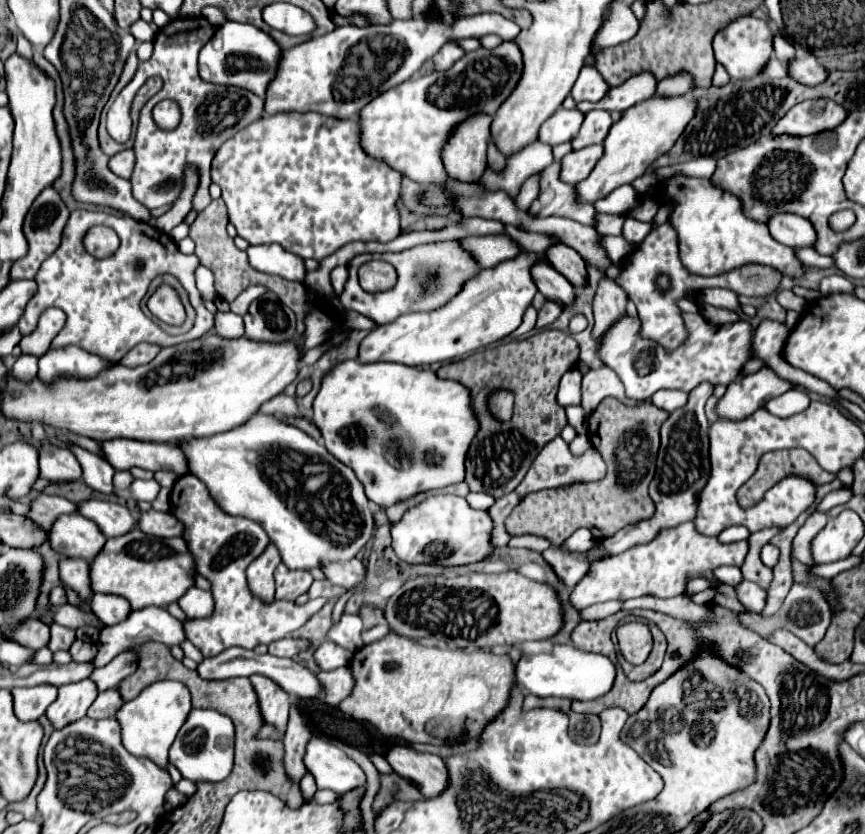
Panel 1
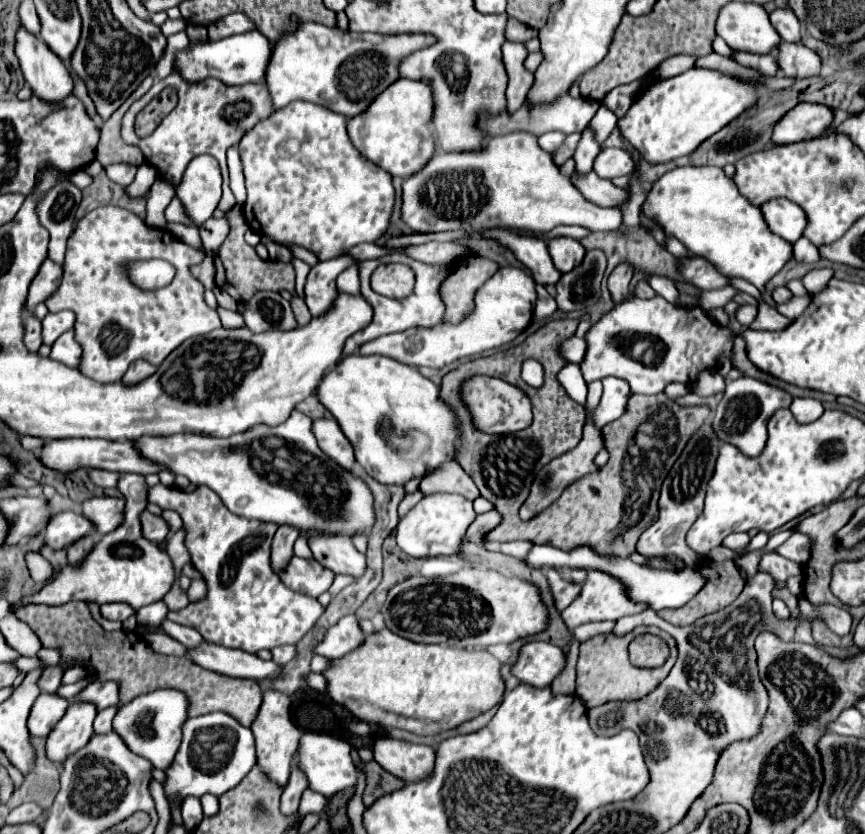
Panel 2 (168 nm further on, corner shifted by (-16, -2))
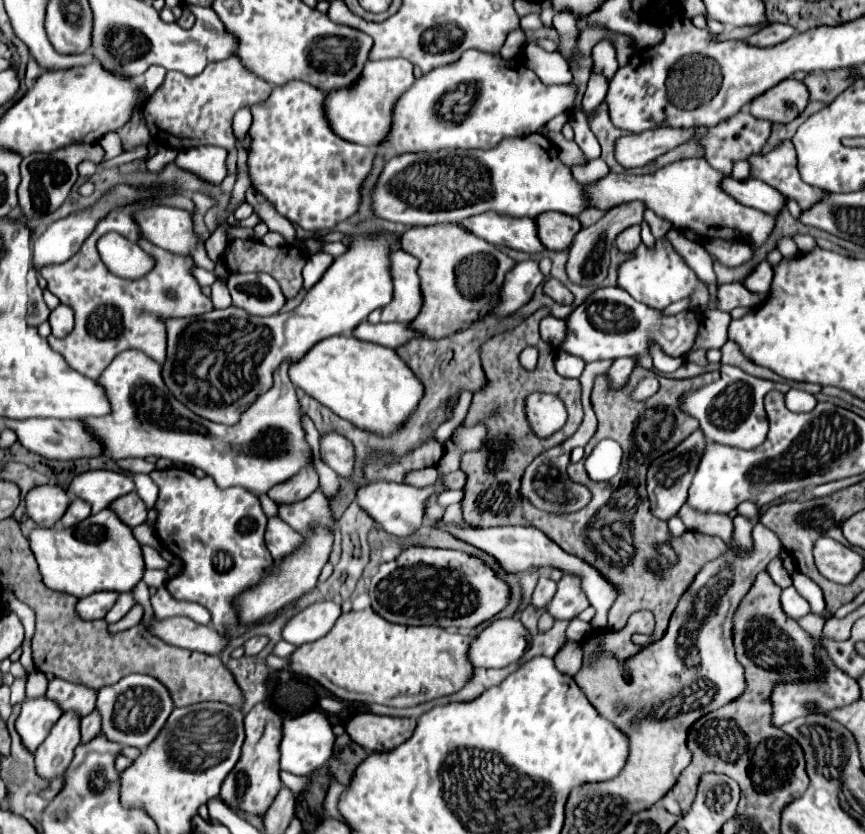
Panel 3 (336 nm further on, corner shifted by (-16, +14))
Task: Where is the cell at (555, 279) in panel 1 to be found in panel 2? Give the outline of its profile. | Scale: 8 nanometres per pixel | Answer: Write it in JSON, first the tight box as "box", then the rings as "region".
{"box":[484,230,562,286],"region":[[[488,230],[484,236],[486,238],[496,238],[504,246],[508,246],[516,254],[516,258],[526,268],[530,268],[536,284],[556,286],[560,282],[562,272],[556,270],[550,254],[548,254],[548,248],[546,248],[544,240],[528,238],[528,236],[520,236],[520,234],[512,234],[512,232],[506,232],[506,230]]]}

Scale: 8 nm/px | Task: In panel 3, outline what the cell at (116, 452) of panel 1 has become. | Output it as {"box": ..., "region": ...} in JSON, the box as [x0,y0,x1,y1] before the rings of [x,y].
{"box":[6,418,100,460],"region":[[[28,418],[28,420],[6,420],[6,428],[14,430],[18,442],[48,460],[74,460],[84,456],[98,456],[100,448],[92,446],[92,436],[84,432],[82,422],[78,420],[54,420],[54,418]]]}

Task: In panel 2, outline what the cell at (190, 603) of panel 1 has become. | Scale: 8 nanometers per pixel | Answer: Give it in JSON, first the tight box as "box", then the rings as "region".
{"box":[188,580,206,602],"region":[[[192,580],[192,584],[190,584],[190,588],[188,588],[188,598],[190,598],[190,602],[198,602],[198,600],[204,600],[206,598],[206,584],[204,584],[204,580]]]}

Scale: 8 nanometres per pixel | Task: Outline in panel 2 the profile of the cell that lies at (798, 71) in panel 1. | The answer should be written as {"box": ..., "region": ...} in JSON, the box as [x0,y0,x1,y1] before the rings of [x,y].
{"box":[778,44,822,78],"region":[[[784,44],[778,48],[780,56],[778,56],[778,66],[780,66],[780,74],[786,78],[812,78],[820,74],[822,62],[820,56],[806,48],[804,44]]]}

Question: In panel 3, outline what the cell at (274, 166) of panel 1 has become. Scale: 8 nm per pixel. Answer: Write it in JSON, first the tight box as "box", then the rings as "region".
{"box":[248,80,374,232],"region":[[[290,80],[284,86],[276,86],[266,102],[252,106],[252,116],[254,116],[250,128],[252,150],[248,154],[252,186],[258,192],[262,192],[284,218],[314,232],[332,228],[334,224],[346,220],[358,210],[360,204],[358,186],[370,172],[374,160],[372,148],[360,144],[348,144],[328,128],[324,116],[324,98],[326,98],[324,92],[302,80]]]}

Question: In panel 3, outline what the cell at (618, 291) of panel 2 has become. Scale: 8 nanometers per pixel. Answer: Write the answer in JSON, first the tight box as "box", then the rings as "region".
{"box":[616,224,642,254],"region":[[[634,224],[634,226],[628,226],[624,232],[618,234],[616,238],[616,246],[620,252],[624,254],[632,254],[638,246],[642,244],[640,240],[640,224]]]}

